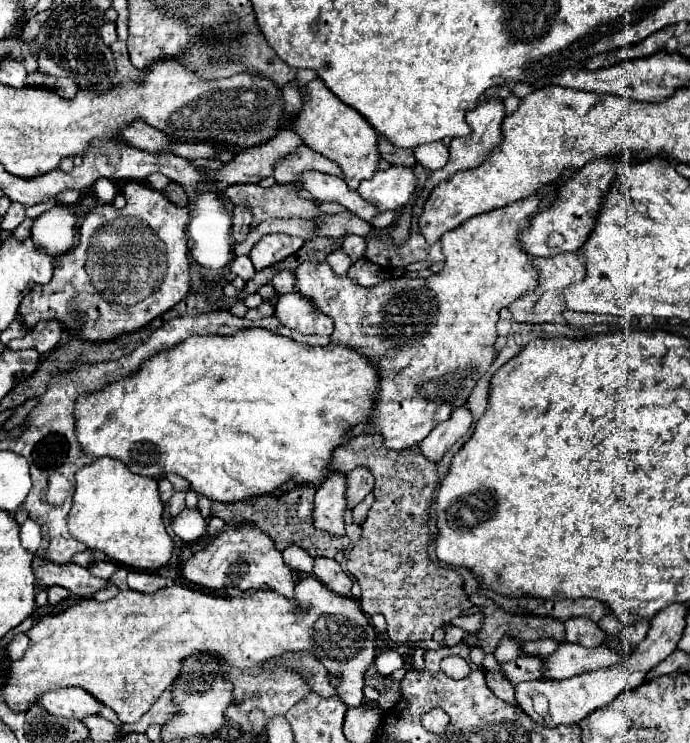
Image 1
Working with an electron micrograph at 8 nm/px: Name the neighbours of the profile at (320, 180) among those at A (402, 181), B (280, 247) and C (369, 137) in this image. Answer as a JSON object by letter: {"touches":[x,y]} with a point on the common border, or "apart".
{"A":{"touches":[367,200]},"B":"apart","C":{"touches":[348,185]}}

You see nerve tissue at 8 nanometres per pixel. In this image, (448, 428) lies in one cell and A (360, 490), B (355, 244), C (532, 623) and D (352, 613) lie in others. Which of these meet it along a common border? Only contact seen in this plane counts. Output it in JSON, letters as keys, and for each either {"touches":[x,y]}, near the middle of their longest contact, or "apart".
{"A":"apart","B":"apart","C":"apart","D":"apart"}

